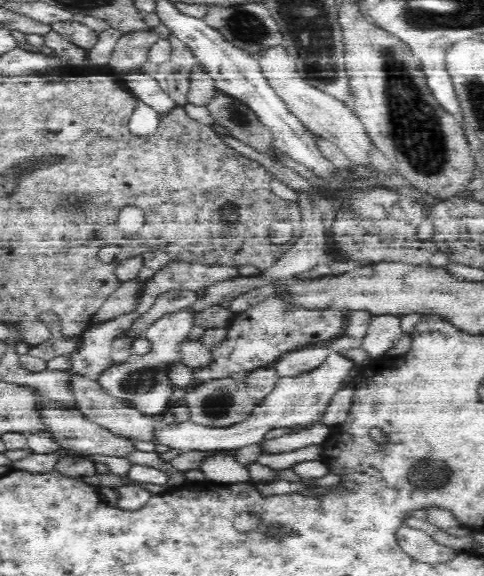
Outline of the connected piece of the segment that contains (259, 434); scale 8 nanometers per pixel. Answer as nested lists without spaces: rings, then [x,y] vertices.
[[[332,351],[323,367],[306,375],[280,379],[271,395],[254,407],[254,414],[246,423],[227,429],[209,429],[191,422],[179,423],[175,427],[160,431],[158,433],[160,438],[158,443],[167,445],[179,452],[195,449],[231,450],[247,445],[255,445],[259,443],[259,440],[263,440],[269,430],[275,428],[309,426],[311,423],[324,418],[333,396],[338,392],[338,384],[346,378],[354,365],[350,360]]]

